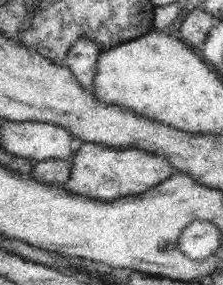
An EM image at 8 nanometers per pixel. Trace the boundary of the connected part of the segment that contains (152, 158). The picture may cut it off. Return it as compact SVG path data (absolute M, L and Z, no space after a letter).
M83 143L70 162L69 177L63 188L74 194L101 201L113 201L127 196L139 195L161 181L169 179L175 169L165 158L142 149L115 149L96 143Z

